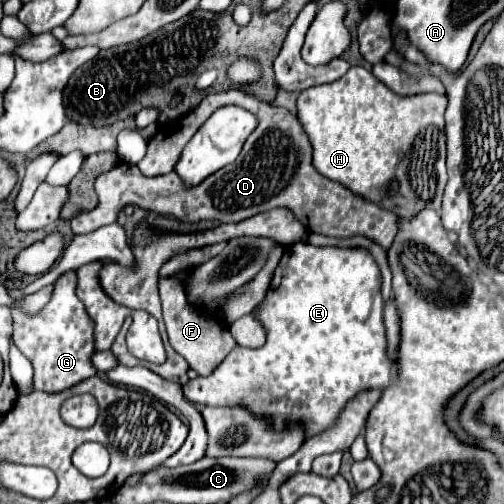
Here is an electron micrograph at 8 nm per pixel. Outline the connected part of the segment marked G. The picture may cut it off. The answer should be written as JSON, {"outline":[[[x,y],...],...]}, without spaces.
{"outline":[[[68,272],[56,280],[54,294],[42,312],[26,316],[20,314],[20,310],[12,310],[14,316],[12,338],[16,348],[34,366],[34,390],[62,392],[90,376],[96,376],[96,370],[90,364],[90,356],[94,352],[94,338],[92,338],[94,322],[92,318],[88,318],[84,304],[76,298],[74,290],[76,290],[76,272]]]}

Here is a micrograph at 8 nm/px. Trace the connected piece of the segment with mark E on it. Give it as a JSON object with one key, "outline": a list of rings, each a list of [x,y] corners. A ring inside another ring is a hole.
{"outline":[[[304,242],[284,250],[268,286],[268,294],[256,306],[254,316],[264,324],[266,344],[262,348],[232,350],[210,376],[194,378],[184,386],[184,396],[202,406],[248,406],[254,414],[268,418],[268,424],[284,428],[288,420],[302,422],[308,438],[332,426],[344,404],[362,390],[384,390],[392,382],[392,362],[386,354],[386,330],[382,320],[380,270],[362,248],[318,248]]]}

